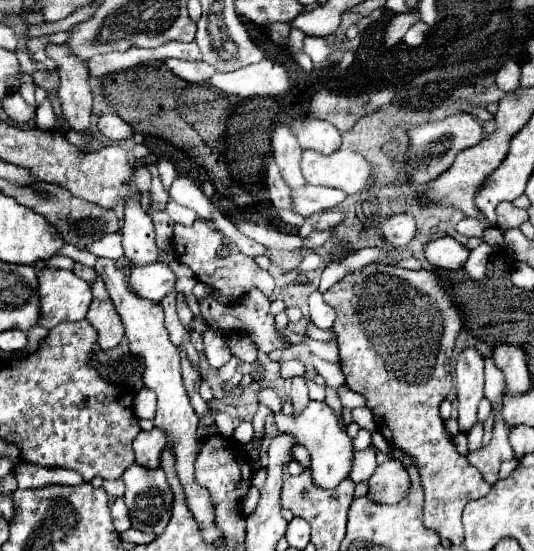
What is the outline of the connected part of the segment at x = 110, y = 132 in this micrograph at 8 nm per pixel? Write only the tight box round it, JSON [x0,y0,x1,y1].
[97,115,135,141]

